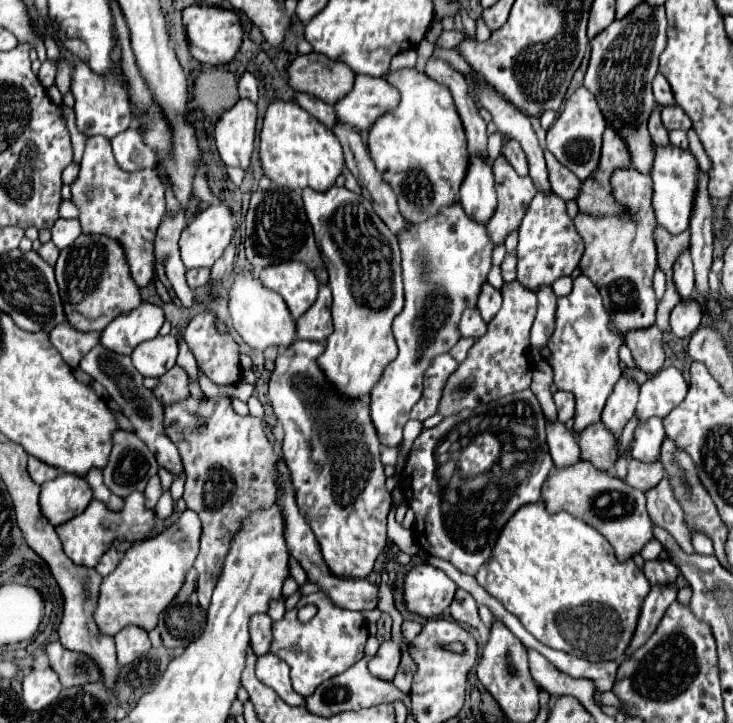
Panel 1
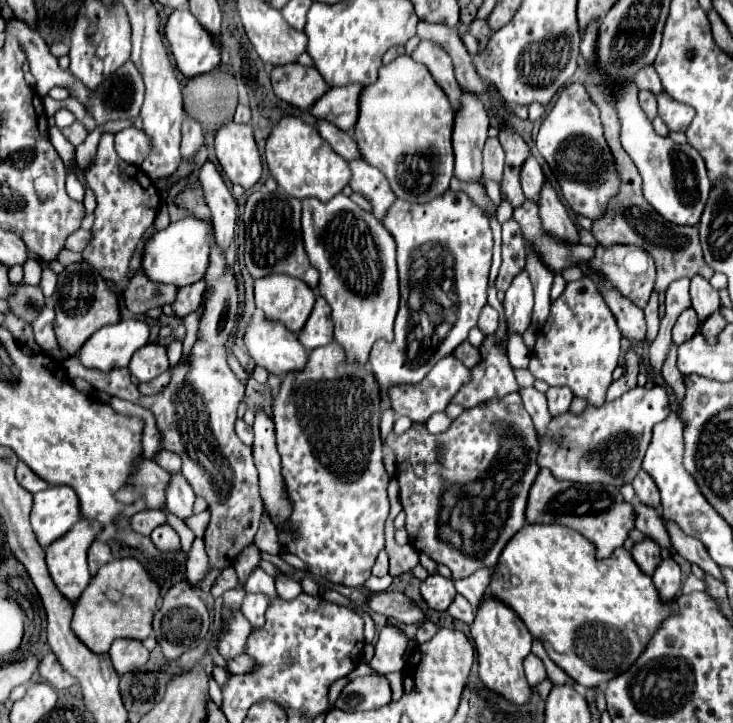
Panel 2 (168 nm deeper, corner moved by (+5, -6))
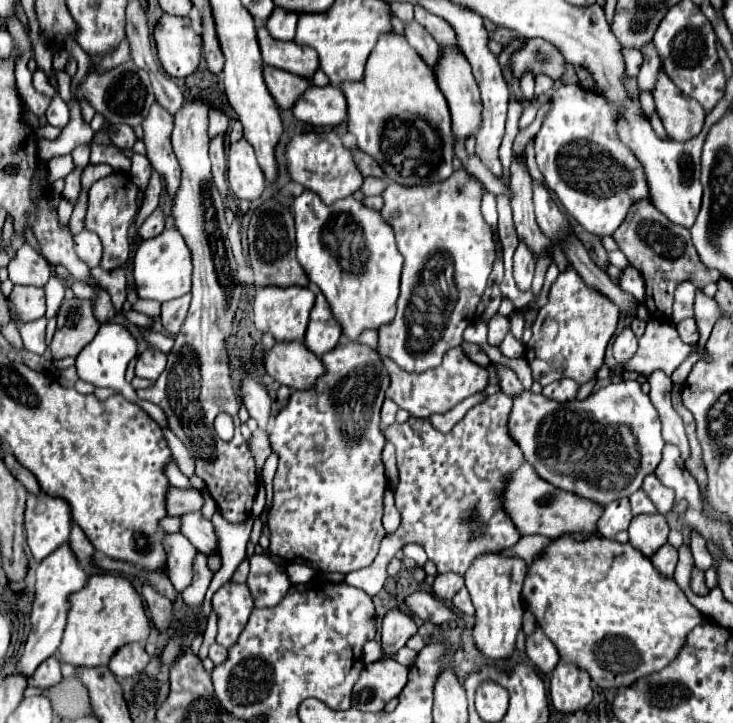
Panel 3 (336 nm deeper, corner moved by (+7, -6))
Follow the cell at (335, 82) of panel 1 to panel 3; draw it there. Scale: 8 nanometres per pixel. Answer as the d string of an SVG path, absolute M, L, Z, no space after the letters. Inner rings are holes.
M264 66L264 82L266 82L268 92L272 94L272 98L282 110L292 108L298 96L302 96L304 90L310 86L306 78L300 78L278 68L270 68L270 66Z

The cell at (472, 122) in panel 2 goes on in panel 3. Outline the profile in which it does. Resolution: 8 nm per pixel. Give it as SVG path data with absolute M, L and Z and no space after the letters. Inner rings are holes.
M460 46L442 48L442 62L438 62L438 70L434 70L434 74L436 74L436 82L438 82L444 98L448 100L448 106L450 106L452 132L458 140L466 140L482 124L482 102L480 102L480 90L474 82L470 64L466 62L466 56L462 54Z

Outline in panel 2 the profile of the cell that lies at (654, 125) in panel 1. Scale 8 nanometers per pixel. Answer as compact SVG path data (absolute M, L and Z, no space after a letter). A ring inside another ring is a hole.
M640 92L640 108L648 114L648 120L654 122L654 118L658 116L658 112L656 112L656 96L652 92Z

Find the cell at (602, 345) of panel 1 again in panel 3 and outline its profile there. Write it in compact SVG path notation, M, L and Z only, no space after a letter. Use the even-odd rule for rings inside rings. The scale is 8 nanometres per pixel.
M568 264L568 268L560 272L554 284L550 286L548 304L538 310L538 316L532 326L532 338L526 344L526 360L532 368L534 380L540 382L542 386L548 386L562 378L574 378L578 384L584 384L590 378L594 378L596 370L604 364L604 352L606 352L608 340L612 338L616 330L618 316L620 316L618 306L614 306L614 302L610 302L604 294L598 294L594 288L590 288L582 280L582 276L574 270L574 266Z

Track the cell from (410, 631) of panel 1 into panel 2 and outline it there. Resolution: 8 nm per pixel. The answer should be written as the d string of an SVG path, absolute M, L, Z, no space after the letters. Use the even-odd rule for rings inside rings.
M426 620L425 622L417 631L416 634L416 641L419 644L422 644L428 640L430 640L434 634L439 630L439 626L432 622L431 620Z

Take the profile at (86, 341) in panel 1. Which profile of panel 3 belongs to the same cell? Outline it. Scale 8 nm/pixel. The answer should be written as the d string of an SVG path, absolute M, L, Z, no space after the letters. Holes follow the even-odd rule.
M14 286L12 294L8 296L8 302L12 304L16 318L20 322L34 322L42 318L46 312L46 298L44 298L42 288Z

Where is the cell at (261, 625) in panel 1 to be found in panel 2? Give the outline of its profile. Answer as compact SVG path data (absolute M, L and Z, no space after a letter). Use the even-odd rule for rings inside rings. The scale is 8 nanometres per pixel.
M246 594L244 604L242 604L242 614L252 624L252 628L264 626L264 622L266 622L264 612L266 612L268 604L270 604L270 600L262 594Z

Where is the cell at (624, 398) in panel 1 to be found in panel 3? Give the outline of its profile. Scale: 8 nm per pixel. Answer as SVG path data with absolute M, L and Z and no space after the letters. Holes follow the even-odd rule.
M624 326L624 330L616 336L616 340L614 340L614 344L612 344L612 352L614 352L614 358L616 358L616 362L626 362L626 360L630 360L632 356L634 356L634 352L636 352L636 348L638 348L638 342L636 342L638 338L636 338L636 334L632 332L632 328L630 326Z

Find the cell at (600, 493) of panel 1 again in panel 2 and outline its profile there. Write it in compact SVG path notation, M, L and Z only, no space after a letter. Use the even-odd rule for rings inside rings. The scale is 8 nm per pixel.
M540 468L540 474L530 488L526 520L568 526L592 540L600 558L608 558L616 548L624 546L630 530L634 530L636 510L630 502L624 500L616 486L560 482L552 478L552 472L548 468Z

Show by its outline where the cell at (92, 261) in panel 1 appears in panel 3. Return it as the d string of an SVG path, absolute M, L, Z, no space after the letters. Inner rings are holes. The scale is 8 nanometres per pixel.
M78 298L64 300L58 314L58 326L50 342L52 360L62 360L66 356L76 358L78 352L88 342L92 342L98 328L100 324L92 314L90 300L78 300Z

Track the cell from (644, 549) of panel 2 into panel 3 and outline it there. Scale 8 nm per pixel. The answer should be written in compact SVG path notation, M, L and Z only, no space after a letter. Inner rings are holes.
M638 514L632 518L632 524L628 528L630 544L644 556L652 556L654 550L666 542L668 532L670 526L662 514Z

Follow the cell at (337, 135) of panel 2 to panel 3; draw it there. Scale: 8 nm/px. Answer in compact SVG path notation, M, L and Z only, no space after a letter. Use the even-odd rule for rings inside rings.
M354 148L352 154L354 154L354 160L356 160L356 164L358 164L358 168L360 168L360 172L362 172L364 178L368 178L368 176L374 176L374 178L386 178L384 172L380 170L378 162L374 162L372 156L364 154L364 152L358 150L358 148Z

